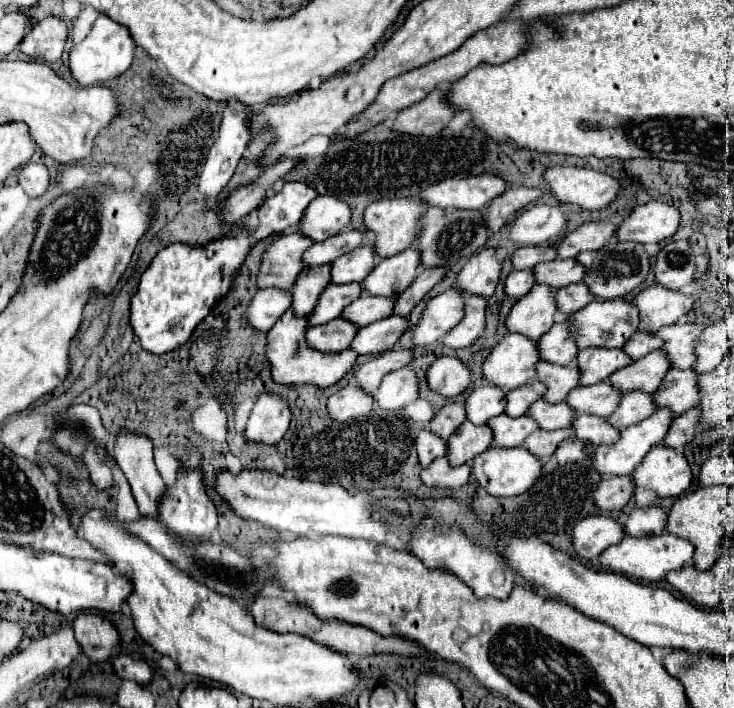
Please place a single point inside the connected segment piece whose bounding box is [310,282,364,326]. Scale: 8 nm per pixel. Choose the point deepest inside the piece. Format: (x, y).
(335, 298)

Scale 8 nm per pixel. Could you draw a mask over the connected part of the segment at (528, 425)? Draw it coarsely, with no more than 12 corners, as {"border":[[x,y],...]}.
{"border":[[490,418],[500,446],[522,446],[536,432],[532,418]]}

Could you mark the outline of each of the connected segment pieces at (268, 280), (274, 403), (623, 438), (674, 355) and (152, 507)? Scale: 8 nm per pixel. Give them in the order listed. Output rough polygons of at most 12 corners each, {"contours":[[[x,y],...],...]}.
{"contours":[[[292,230],[264,252],[258,286],[292,290],[312,238]],[[262,392],[244,434],[276,444],[290,422],[288,402]],[[658,410],[628,426],[620,440],[596,446],[602,476],[632,474],[664,442],[674,414]],[[680,322],[656,332],[674,368],[696,364],[704,324]],[[120,432],[114,456],[144,518],[160,520],[152,442]]]}

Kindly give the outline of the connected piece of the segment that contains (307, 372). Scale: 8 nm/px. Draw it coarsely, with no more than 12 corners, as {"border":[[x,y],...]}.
{"border":[[292,310],[268,332],[272,378],[328,388],[356,364],[354,350],[320,354],[304,342],[308,316]]}

